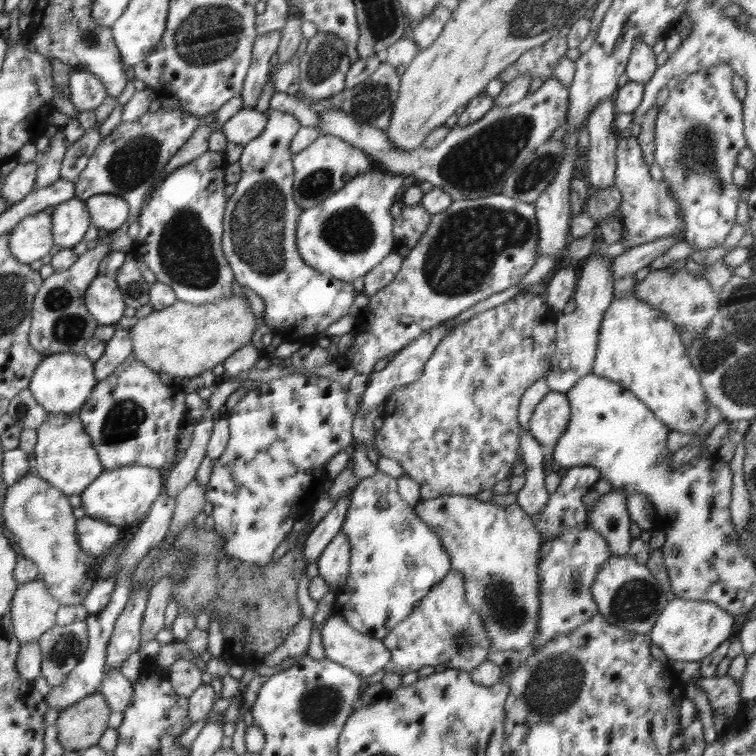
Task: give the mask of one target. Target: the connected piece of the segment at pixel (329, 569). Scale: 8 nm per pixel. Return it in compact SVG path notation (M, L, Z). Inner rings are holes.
M338 533L317 558L321 577L328 583L329 590L336 591L347 580L351 557L351 544L348 537Z

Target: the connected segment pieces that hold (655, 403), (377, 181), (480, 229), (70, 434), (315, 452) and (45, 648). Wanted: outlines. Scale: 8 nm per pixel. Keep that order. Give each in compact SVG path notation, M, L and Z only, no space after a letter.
M632 291L621 299L614 297L604 313L593 373L633 393L670 431L694 435L706 421L705 391L687 349L680 342L677 325L651 304L636 298Z
M374 165L369 172L352 178L338 193L303 210L298 217L296 231L301 257L314 270L340 281L353 283L356 278L368 274L393 252L393 217L390 207L404 179L403 174L390 174Z
M501 193L484 198L460 199L446 210L433 214L416 246L403 258L392 282L370 296L370 303L358 315L358 320L366 328L357 332L356 344L352 344L352 348L342 349L348 367L352 366L354 360L354 370L369 375L374 372L378 360L402 350L423 332L453 319L491 294L517 285L538 259L538 231L533 203L520 202Z
M49 413L36 429L37 442L34 446L36 473L64 494L80 494L104 472L96 450L91 447L90 433L82 426L78 413Z
M291 373L284 375L278 380L268 383L261 383L254 390L250 390L238 401L238 404L228 414L229 424L229 442L224 450L224 454L216 462L212 469L208 487L205 488L205 495L208 501L212 502L214 508L212 518L214 518L214 532L223 538L222 552L226 556L237 558L248 564L255 564L263 568L272 561L274 550L280 546L280 543L286 535L293 530L294 524L299 520L303 513L306 513L310 502L315 495L321 494L322 484L327 479L326 464L340 451L349 451L355 444L355 438L352 436L352 424L354 416L346 405L347 389L344 389L340 382L331 382L322 376L305 376L303 373Z
M81 620L65 626L55 624L37 640L42 653L41 674L51 687L62 684L70 671L82 660L87 649L87 638L87 622Z

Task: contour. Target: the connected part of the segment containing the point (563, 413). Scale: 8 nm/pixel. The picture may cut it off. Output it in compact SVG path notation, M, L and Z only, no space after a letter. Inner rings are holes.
M551 391L536 406L530 418L529 432L546 450L553 449L568 428L570 416L571 409L566 393Z

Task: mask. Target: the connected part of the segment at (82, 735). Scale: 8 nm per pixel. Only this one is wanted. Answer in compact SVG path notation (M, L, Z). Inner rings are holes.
M100 692L72 703L59 713L55 723L62 748L81 752L96 745L109 727L111 712L112 707Z

